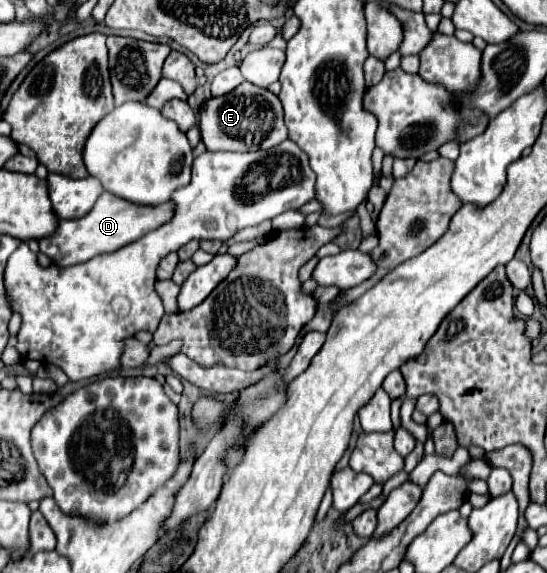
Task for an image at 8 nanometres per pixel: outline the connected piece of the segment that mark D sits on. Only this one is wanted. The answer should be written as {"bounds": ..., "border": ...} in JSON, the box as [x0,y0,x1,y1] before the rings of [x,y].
{"bounds":[40,193,170,267],"border":[[[102,193],[88,215],[80,219],[60,221],[52,235],[42,237],[40,251],[46,253],[50,261],[60,267],[86,263],[100,253],[110,253],[132,241],[138,241],[148,231],[154,231],[154,227],[166,223],[166,219],[170,219],[170,201],[158,207],[138,207],[134,203],[126,203],[124,199],[118,199],[116,195]]]}

